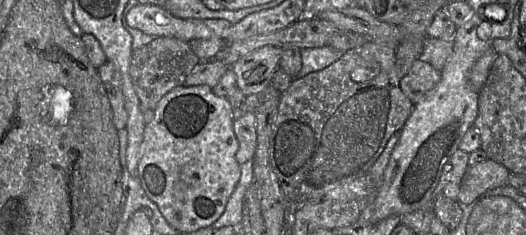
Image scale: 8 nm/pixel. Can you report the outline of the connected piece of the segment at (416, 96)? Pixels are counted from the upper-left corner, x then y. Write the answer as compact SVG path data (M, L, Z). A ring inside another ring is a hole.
M417 59L403 77L400 86L404 94L415 105L440 81L441 72L431 64Z

